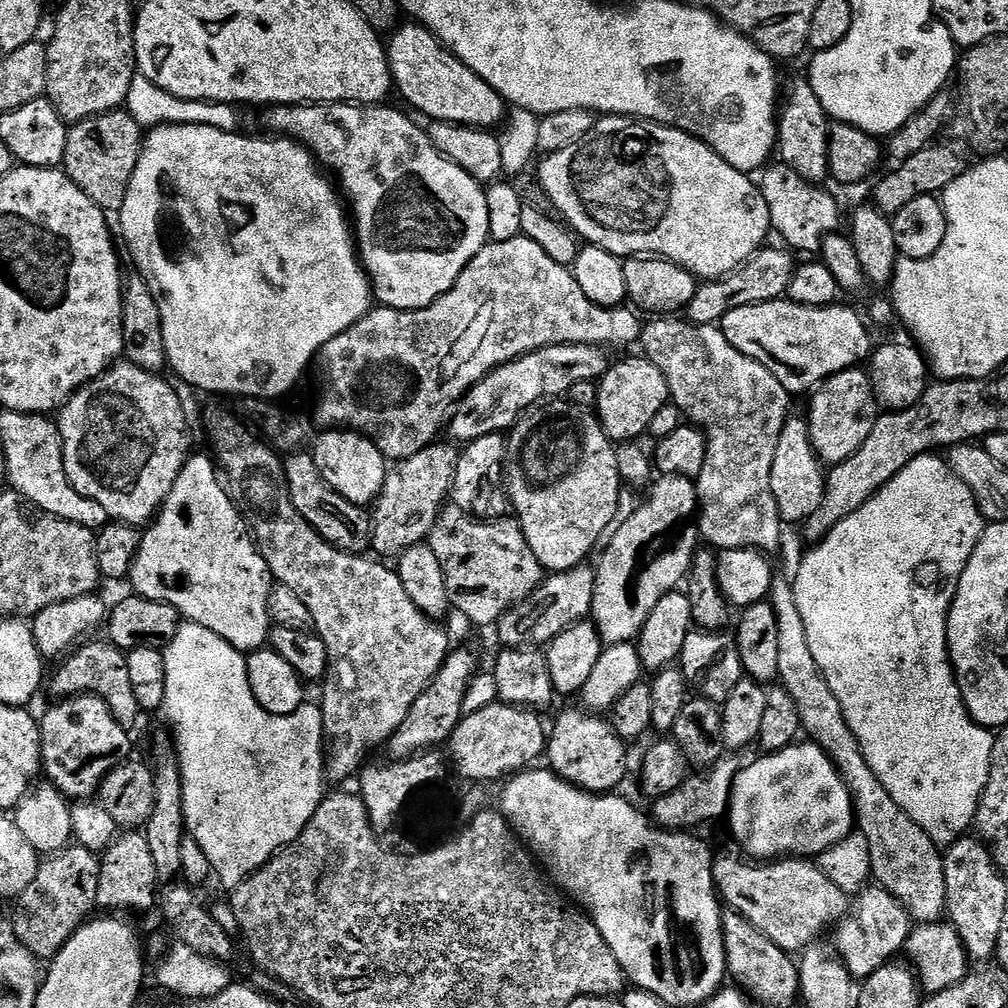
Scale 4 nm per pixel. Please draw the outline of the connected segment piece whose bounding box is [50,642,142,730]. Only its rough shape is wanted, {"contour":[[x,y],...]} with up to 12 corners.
{"contour":[[77,647],[53,676],[56,698],[97,696],[122,727],[142,719],[127,655]]}

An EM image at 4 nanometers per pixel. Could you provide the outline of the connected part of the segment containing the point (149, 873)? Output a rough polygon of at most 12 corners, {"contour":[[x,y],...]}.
{"contour":[[128,830],[100,856],[96,908],[158,904],[154,854]]}

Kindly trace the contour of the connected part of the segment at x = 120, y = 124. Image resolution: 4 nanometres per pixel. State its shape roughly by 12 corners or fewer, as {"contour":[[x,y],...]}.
{"contour":[[126,110],[69,127],[62,168],[105,213],[126,202],[142,129]]}

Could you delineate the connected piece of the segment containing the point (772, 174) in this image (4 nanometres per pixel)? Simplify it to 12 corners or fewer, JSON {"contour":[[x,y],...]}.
{"contour":[[783,164],[758,187],[789,249],[817,253],[839,231],[826,189]]}

